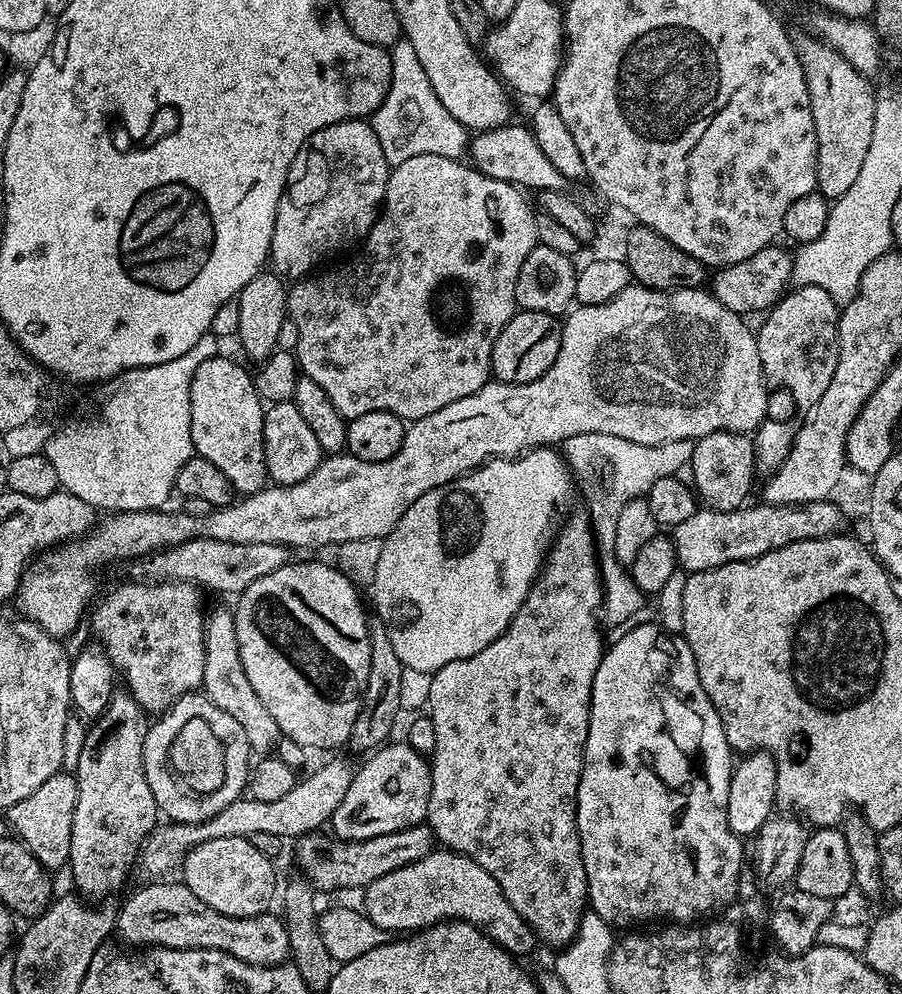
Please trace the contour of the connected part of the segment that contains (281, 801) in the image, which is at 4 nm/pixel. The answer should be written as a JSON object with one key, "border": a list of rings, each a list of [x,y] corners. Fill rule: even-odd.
{"border":[[[328,760],[321,768],[316,768],[308,777],[297,779],[294,790],[287,792],[275,802],[258,802],[251,798],[241,798],[230,802],[226,810],[214,814],[206,822],[197,824],[173,824],[164,822],[159,825],[148,839],[144,841],[138,857],[139,867],[149,872],[149,877],[160,878],[163,872],[171,868],[179,869],[184,863],[184,856],[194,846],[202,842],[210,842],[210,838],[251,837],[254,834],[278,834],[281,838],[299,838],[312,833],[331,821],[334,810],[342,806],[342,798],[346,798],[346,790],[352,781],[353,765],[344,760]]]}

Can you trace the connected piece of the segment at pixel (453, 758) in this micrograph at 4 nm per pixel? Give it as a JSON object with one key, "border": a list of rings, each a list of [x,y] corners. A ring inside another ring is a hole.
{"border":[[[569,515],[568,521],[555,533],[554,539],[544,558],[544,566],[532,584],[532,589],[526,594],[526,602],[514,614],[510,626],[486,650],[478,650],[478,654],[470,654],[470,658],[462,658],[458,662],[450,662],[442,666],[437,672],[431,673],[430,694],[426,705],[427,715],[434,722],[434,750],[430,757],[432,770],[432,785],[430,786],[430,802],[428,803],[427,823],[432,828],[432,835],[440,840],[449,852],[457,852],[468,856],[498,886],[502,886],[502,894],[506,894],[506,902],[522,914],[522,918],[531,926],[533,932],[541,941],[544,940],[552,947],[559,950],[576,937],[580,925],[580,918],[586,911],[588,904],[588,879],[586,866],[582,862],[580,849],[580,835],[576,821],[576,795],[578,782],[582,778],[584,765],[584,747],[586,734],[590,730],[590,706],[592,705],[592,687],[594,674],[598,670],[600,660],[604,657],[606,647],[605,637],[602,635],[602,624],[598,617],[602,612],[604,602],[604,585],[600,582],[600,562],[596,555],[596,538],[592,534],[591,523],[583,515]]]}

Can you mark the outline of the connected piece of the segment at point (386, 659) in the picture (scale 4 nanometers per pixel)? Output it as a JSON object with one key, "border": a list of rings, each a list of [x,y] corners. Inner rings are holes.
{"border":[[[383,624],[371,625],[368,634],[370,646],[370,678],[364,691],[364,701],[360,707],[358,718],[354,718],[354,730],[350,730],[347,747],[356,752],[371,753],[381,747],[389,739],[392,727],[396,724],[396,715],[402,712],[400,706],[400,689],[404,663],[398,658],[394,645],[390,642],[390,634]],[[388,736],[388,737],[387,737]]]}

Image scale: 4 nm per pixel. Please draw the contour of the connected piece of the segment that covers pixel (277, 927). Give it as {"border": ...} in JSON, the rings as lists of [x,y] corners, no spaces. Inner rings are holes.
{"border":[[[148,882],[145,888],[140,888],[124,905],[119,905],[116,917],[115,935],[125,940],[125,945],[133,944],[136,950],[151,950],[154,948],[209,948],[222,950],[234,958],[247,964],[257,964],[273,968],[275,964],[285,963],[289,959],[288,932],[284,928],[283,919],[279,915],[272,916],[271,911],[263,912],[261,916],[250,918],[234,918],[226,914],[218,914],[214,906],[206,906],[198,894],[194,894],[182,882],[176,884],[160,884],[164,882]]]}

